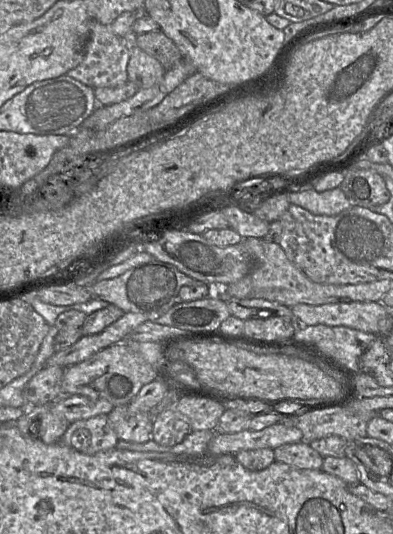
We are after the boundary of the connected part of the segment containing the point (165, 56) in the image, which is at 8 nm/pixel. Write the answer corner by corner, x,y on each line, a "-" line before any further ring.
162,31
139,34
135,37
135,44
157,59
165,71
172,69
182,60
180,50

